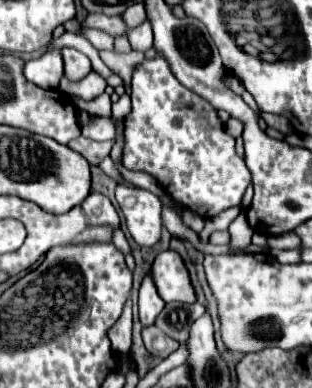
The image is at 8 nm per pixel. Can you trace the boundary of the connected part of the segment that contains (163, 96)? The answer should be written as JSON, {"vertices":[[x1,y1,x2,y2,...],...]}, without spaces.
{"vertices":[[157,54,155,60,145,60,133,72,131,112,125,118,123,166,127,170,151,174,175,204,185,206,203,218,213,218,229,206,239,206,247,186,251,184,251,172,243,158,237,156,235,138,225,132,217,110,207,100,179,84,161,54]]}

